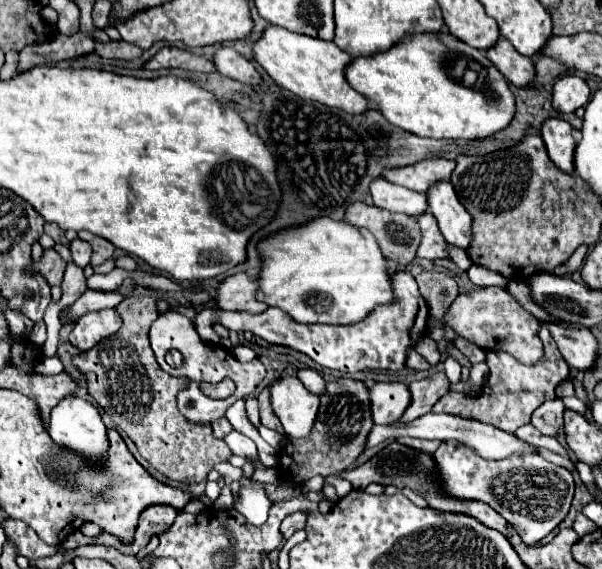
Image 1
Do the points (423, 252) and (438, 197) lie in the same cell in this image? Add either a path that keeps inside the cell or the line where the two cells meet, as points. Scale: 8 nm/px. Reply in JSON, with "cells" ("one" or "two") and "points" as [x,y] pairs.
{"cells":"two","points":[[428,211],[431,214],[433,214],[433,216],[437,219],[441,234],[443,234],[443,236],[445,237],[445,240],[448,242],[448,245]]}

